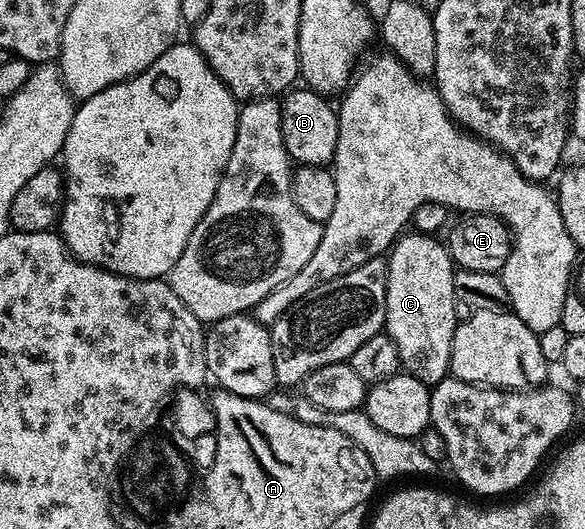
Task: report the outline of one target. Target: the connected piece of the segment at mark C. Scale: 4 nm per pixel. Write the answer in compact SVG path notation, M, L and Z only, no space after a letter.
M415 231L405 232L403 236L393 244L390 252L387 254L388 278L383 278L382 281L384 287L384 329L386 330L388 337L394 343L394 347L398 347L401 366L403 366L411 376L416 377L429 387L436 385L443 379L443 377L449 376L452 368L452 344L454 343L454 331L458 324L458 316L456 317L458 302L456 299L456 288L454 287L454 262L452 258L449 257L447 248L445 248L441 242L439 245L436 240L437 238L435 236L426 233L417 233Z

